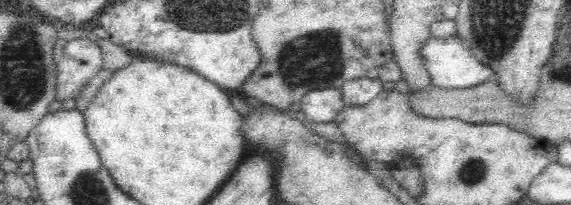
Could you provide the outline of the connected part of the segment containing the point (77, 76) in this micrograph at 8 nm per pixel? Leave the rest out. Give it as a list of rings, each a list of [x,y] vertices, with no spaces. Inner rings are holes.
[[[84,37],[68,40],[63,46],[56,68],[56,99],[64,101],[78,97],[92,77],[104,67],[100,46]]]

